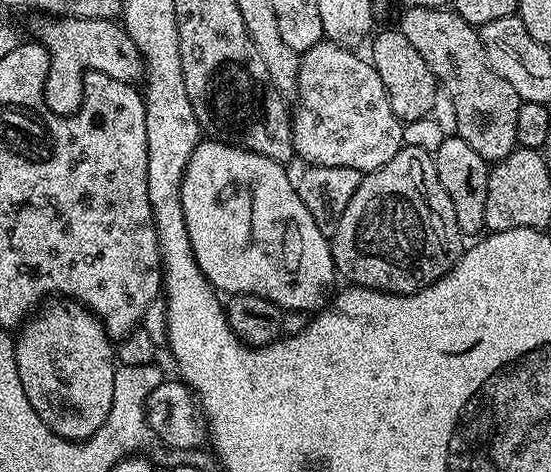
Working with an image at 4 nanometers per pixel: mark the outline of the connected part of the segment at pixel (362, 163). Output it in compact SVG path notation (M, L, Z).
M323 38L316 46L301 53L298 62L298 105L293 105L290 129L297 159L307 160L313 166L348 166L363 174L375 172L380 166L392 162L396 154L404 147L402 142L403 121L392 114L392 102L380 82L380 74L374 69L365 55L357 56L357 51L347 45L335 44Z

